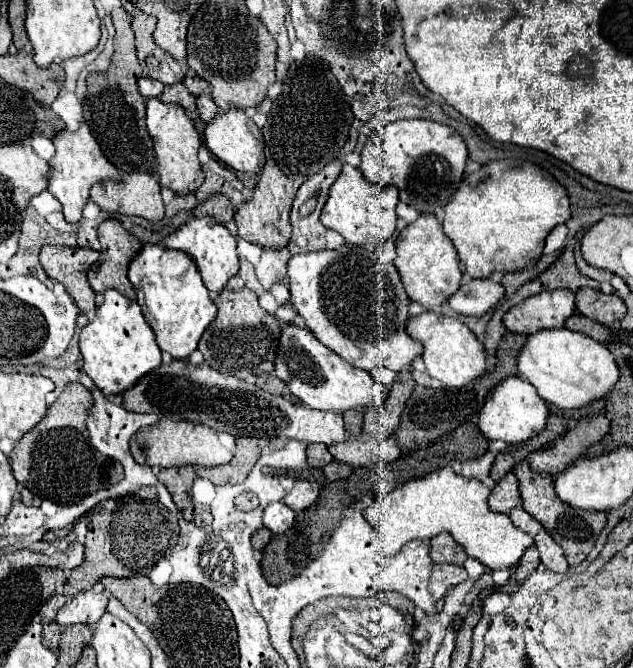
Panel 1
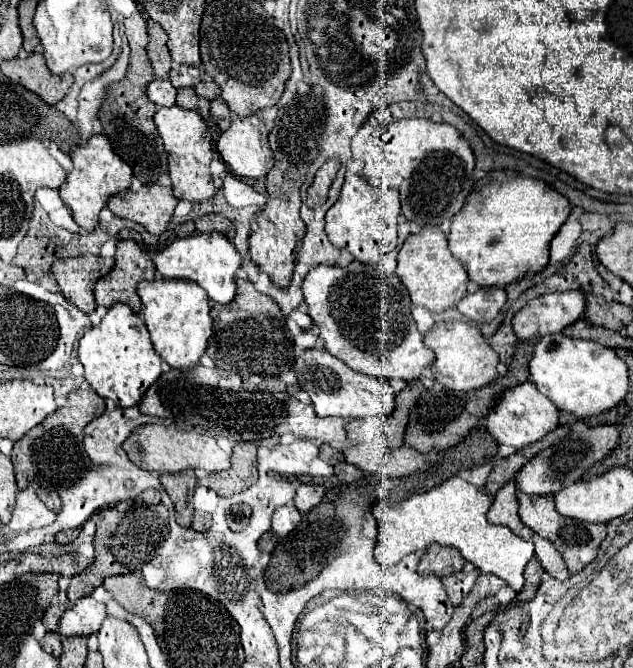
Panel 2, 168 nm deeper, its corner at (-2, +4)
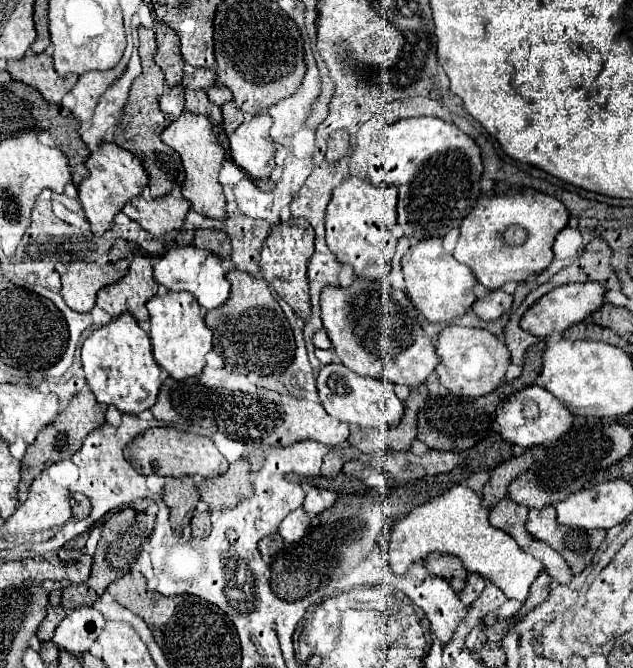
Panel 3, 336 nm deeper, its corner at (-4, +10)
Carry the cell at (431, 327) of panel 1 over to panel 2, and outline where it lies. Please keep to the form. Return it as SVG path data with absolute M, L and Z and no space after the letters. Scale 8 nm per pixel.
M440 321L424 335L424 345L430 347L436 355L436 359L432 363L434 379L450 391L480 389L480 387L492 383L498 375L496 373L498 355L484 341L478 327L472 325L472 323L466 323L466 321Z

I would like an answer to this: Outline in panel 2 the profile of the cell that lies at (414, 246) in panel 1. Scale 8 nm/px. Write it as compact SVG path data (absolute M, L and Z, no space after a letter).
M422 227L420 233L410 235L400 253L398 253L398 269L400 281L406 285L410 299L414 305L422 305L434 313L442 313L444 309L456 305L466 295L466 269L464 265L448 251L446 235L440 227Z

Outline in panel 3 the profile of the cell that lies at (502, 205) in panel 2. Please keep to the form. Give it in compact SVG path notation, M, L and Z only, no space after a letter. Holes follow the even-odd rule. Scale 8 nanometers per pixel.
M526 189L526 193L508 195L484 195L478 199L476 209L462 221L460 239L454 249L456 261L468 265L476 279L490 291L500 289L504 283L522 283L532 273L542 273L554 259L554 237L568 225L566 207L544 193ZM512 225L522 225L526 239L520 247L512 247L504 239L504 231Z

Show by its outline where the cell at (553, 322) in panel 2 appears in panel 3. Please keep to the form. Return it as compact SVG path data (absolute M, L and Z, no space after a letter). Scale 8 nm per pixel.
M598 281L570 283L564 287L556 287L526 311L526 315L520 321L520 327L530 335L536 335L542 339L550 337L552 333L564 333L570 325L576 325L578 321L584 321L586 317L590 317L590 313L598 311L604 305L604 295L606 295L606 287Z

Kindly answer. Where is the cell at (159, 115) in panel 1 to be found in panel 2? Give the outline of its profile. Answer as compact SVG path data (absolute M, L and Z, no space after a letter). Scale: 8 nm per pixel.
M172 105L172 107L156 107L154 123L168 153L174 195L178 199L188 199L192 203L208 201L214 195L214 185L212 185L212 177L208 169L212 161L212 139L204 119L196 111Z

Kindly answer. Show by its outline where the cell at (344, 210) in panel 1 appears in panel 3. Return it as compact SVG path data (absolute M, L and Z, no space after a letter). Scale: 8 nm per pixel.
M350 177L340 187L334 189L332 201L328 203L326 209L326 243L340 263L346 263L354 269L356 277L378 281L390 273L390 261L396 249L396 239L392 229L397 223L397 202L398 187L374 187L372 183L358 177Z

